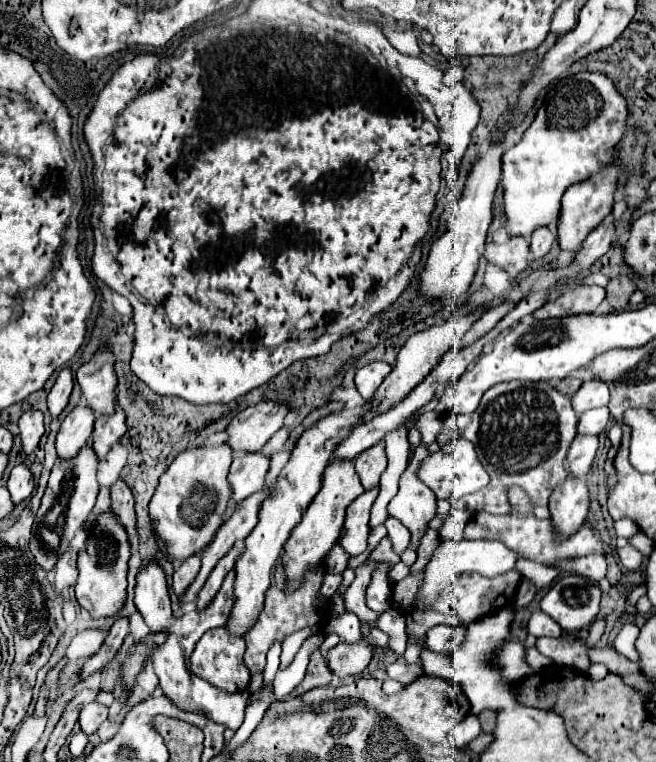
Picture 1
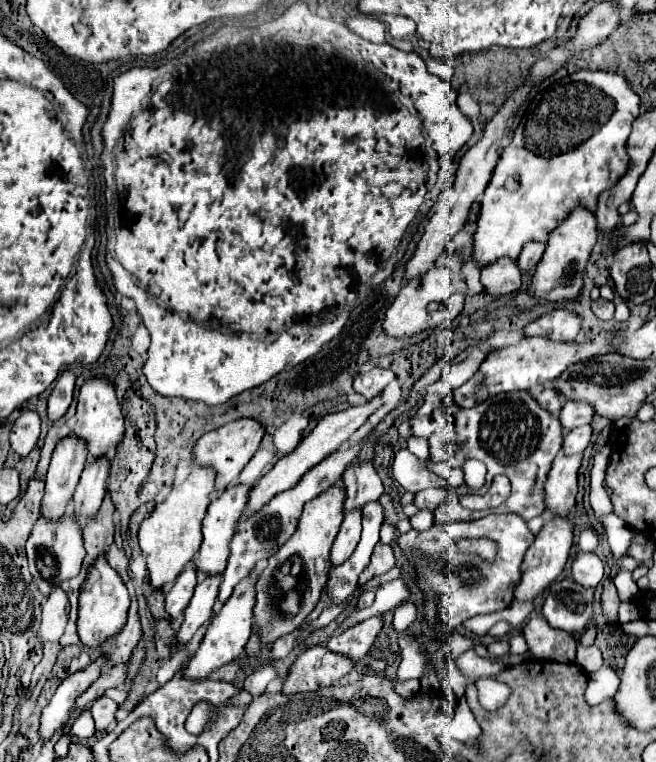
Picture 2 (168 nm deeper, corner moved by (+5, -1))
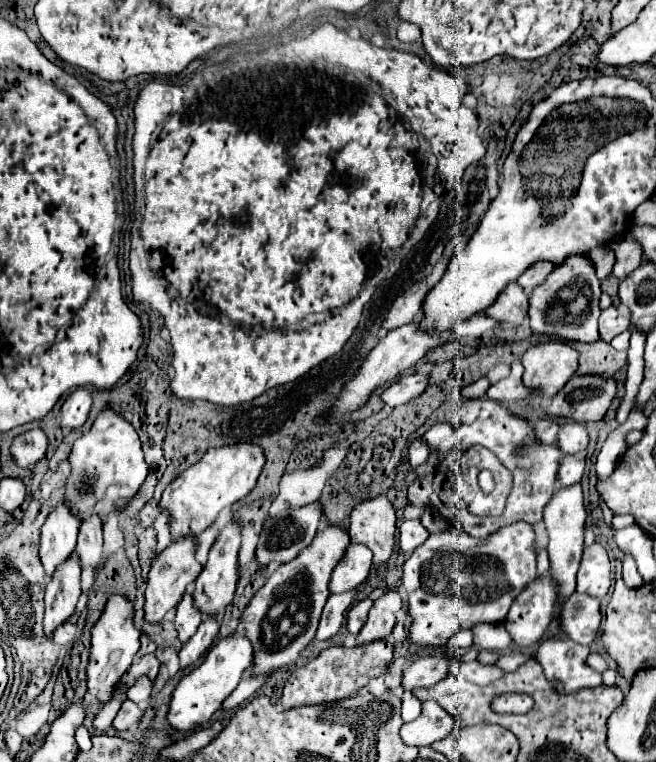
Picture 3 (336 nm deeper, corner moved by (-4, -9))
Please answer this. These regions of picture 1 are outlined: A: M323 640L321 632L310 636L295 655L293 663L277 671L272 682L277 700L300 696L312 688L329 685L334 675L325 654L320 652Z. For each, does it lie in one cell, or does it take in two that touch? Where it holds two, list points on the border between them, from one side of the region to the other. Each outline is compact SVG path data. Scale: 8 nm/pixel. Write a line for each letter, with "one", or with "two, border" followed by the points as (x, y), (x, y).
A: two, border (319, 649), (309, 657), (304, 676), (291, 690), (291, 695)

